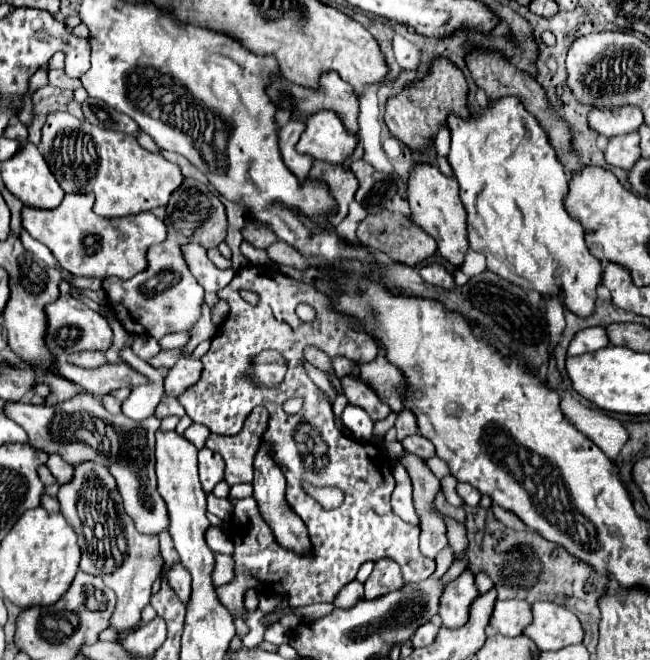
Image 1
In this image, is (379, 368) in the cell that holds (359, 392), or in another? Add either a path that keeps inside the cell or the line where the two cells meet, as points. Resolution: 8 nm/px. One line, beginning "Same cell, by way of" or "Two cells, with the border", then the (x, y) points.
Two cells, with the border (360, 377), (361, 380), (370, 385), (373, 392), (376, 392), (377, 396), (392, 411)

